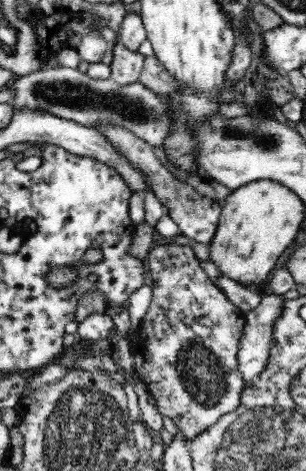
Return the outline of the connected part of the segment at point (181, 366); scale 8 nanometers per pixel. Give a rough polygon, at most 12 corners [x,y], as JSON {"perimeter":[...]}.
{"perimeter":[[158,240],[130,349],[193,440],[235,411],[246,313]]}

